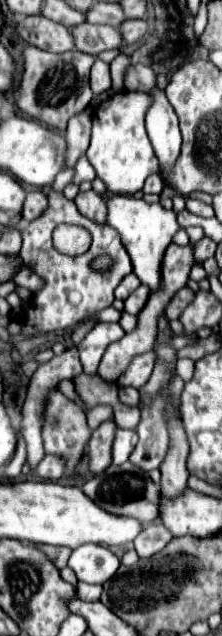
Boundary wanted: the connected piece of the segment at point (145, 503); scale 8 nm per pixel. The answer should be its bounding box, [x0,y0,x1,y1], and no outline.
[82,462,160,524]

